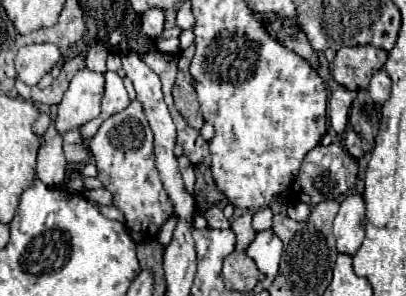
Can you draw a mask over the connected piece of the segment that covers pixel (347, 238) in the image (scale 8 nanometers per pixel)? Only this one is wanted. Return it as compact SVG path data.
M348 194L342 204L340 212L334 220L334 236L336 248L340 254L354 256L358 246L364 242L364 200L362 196Z

